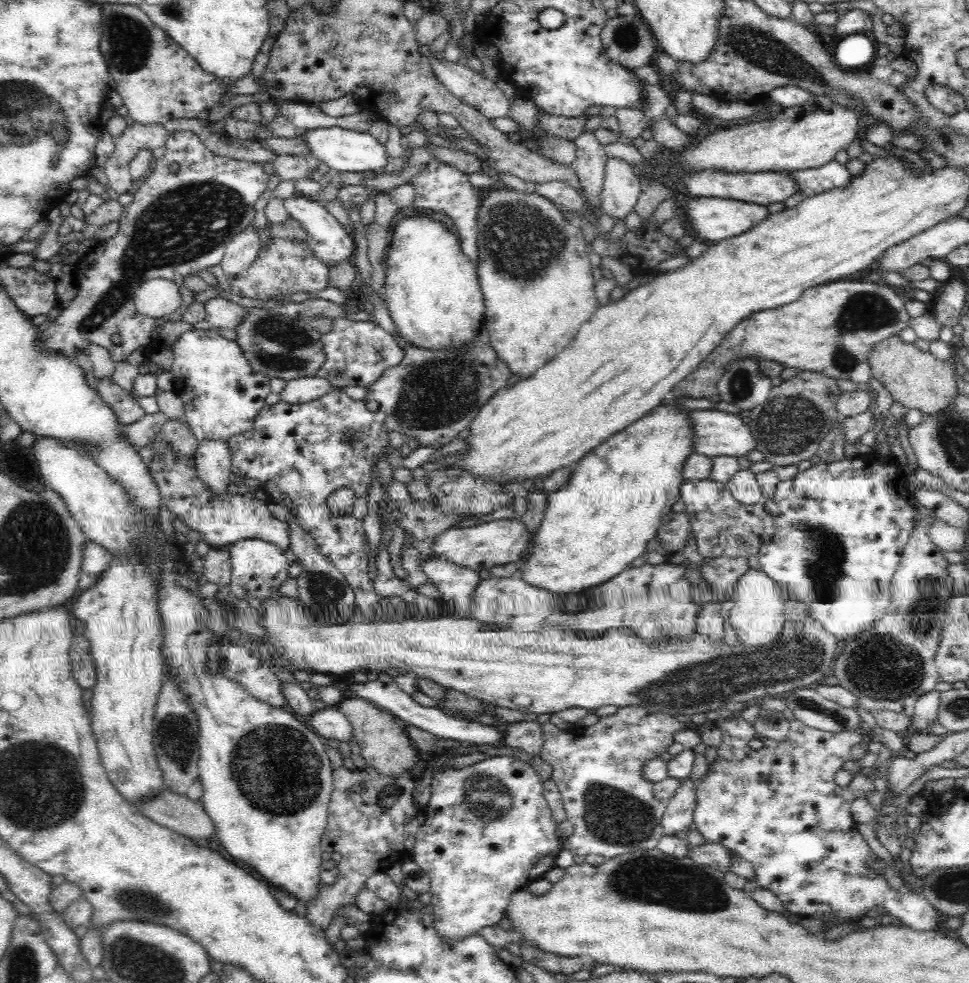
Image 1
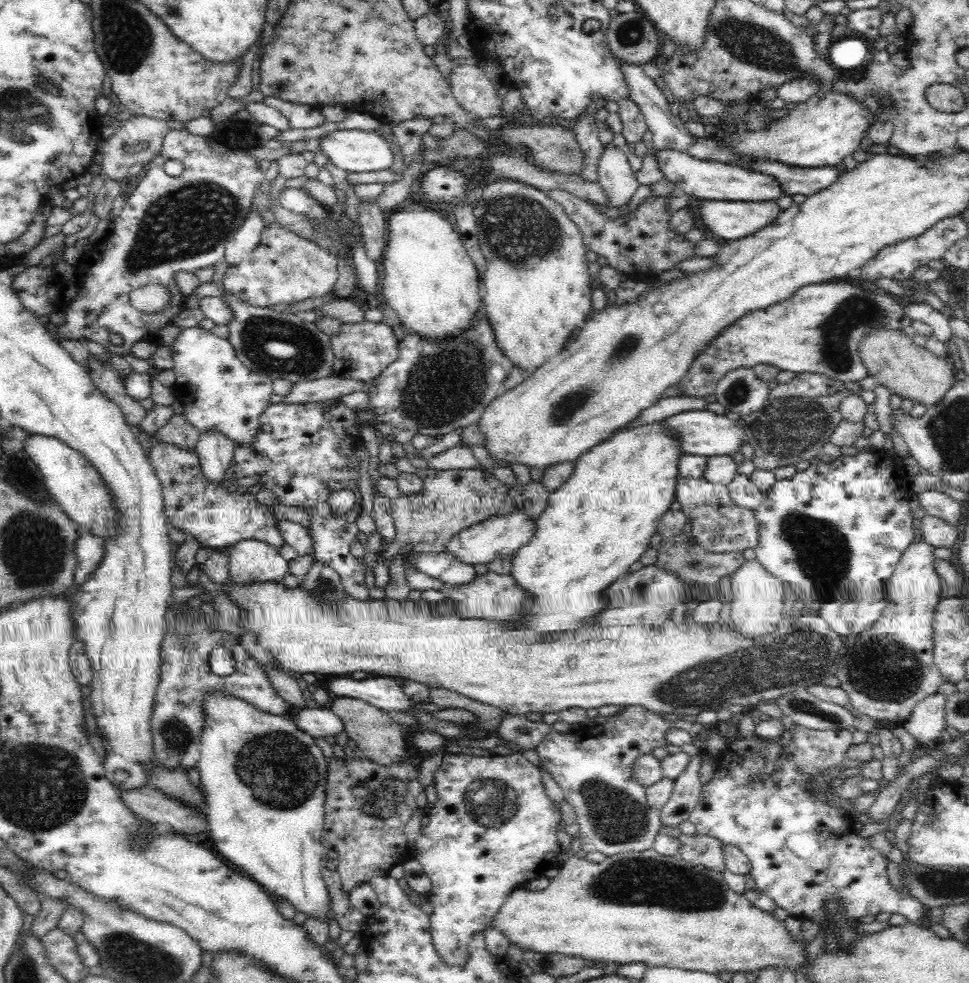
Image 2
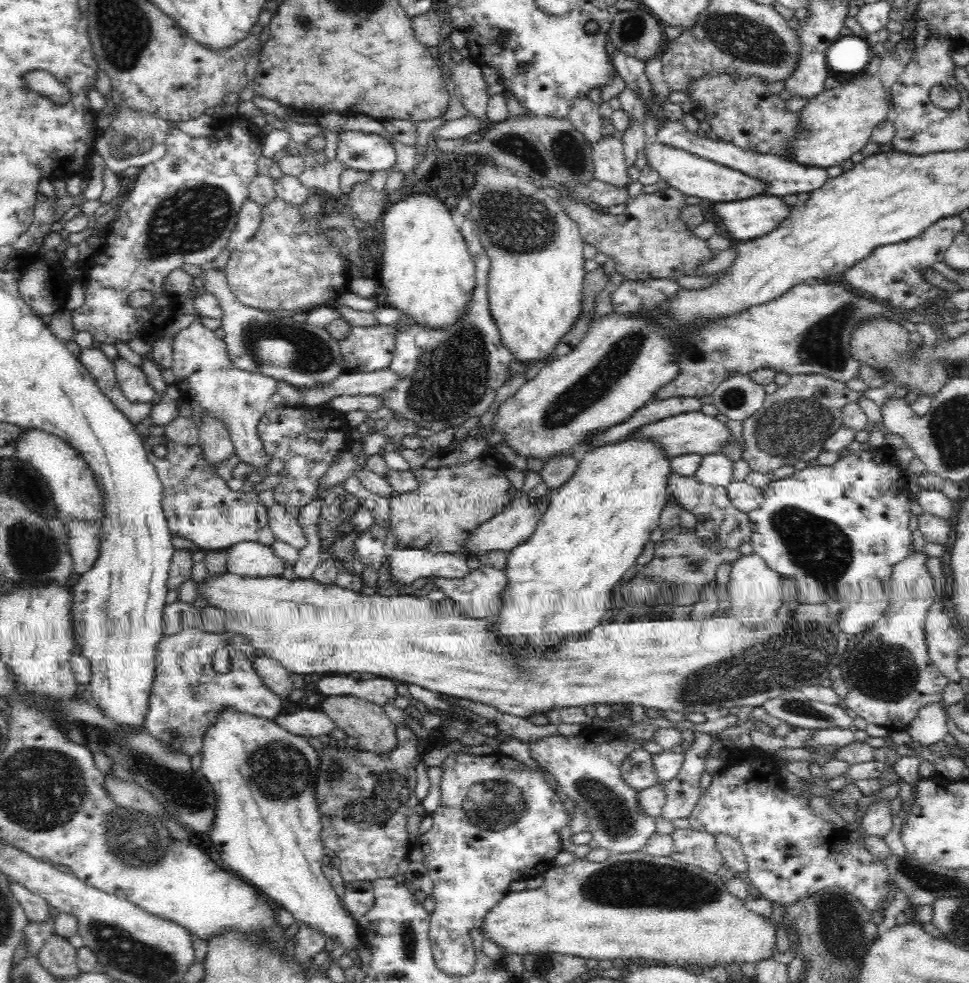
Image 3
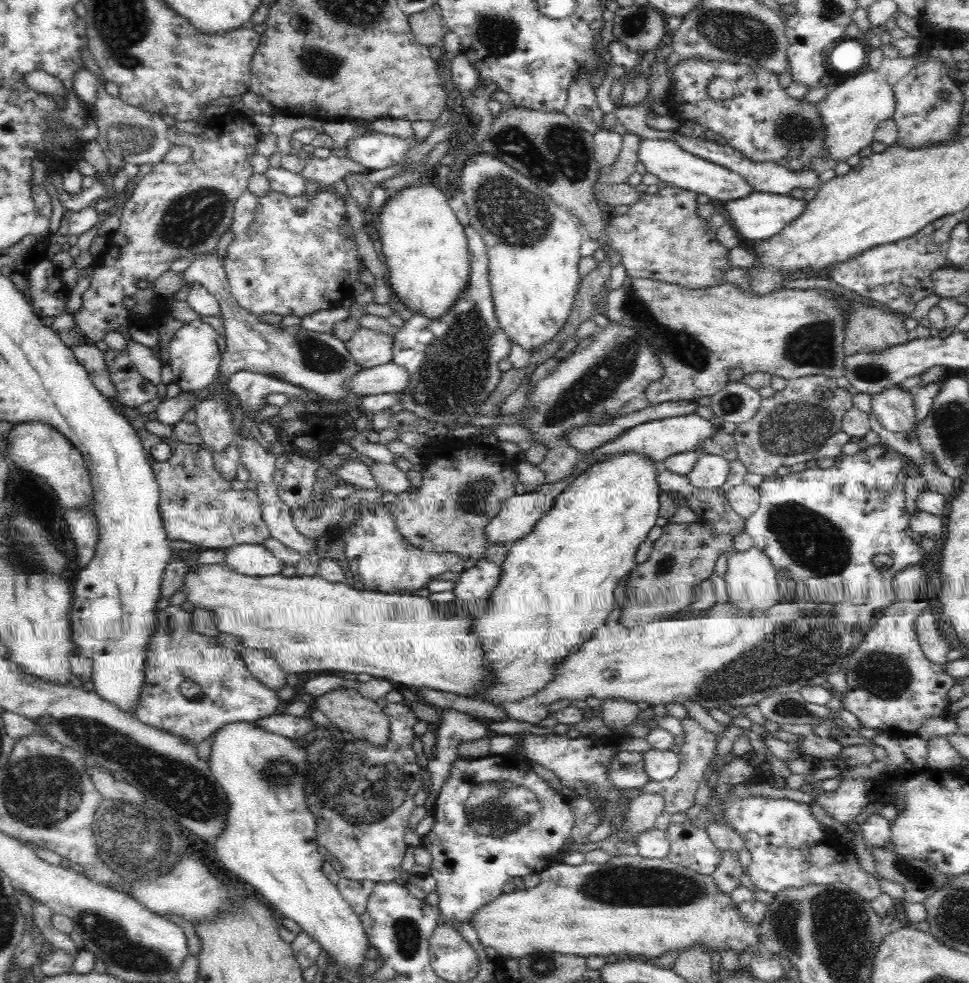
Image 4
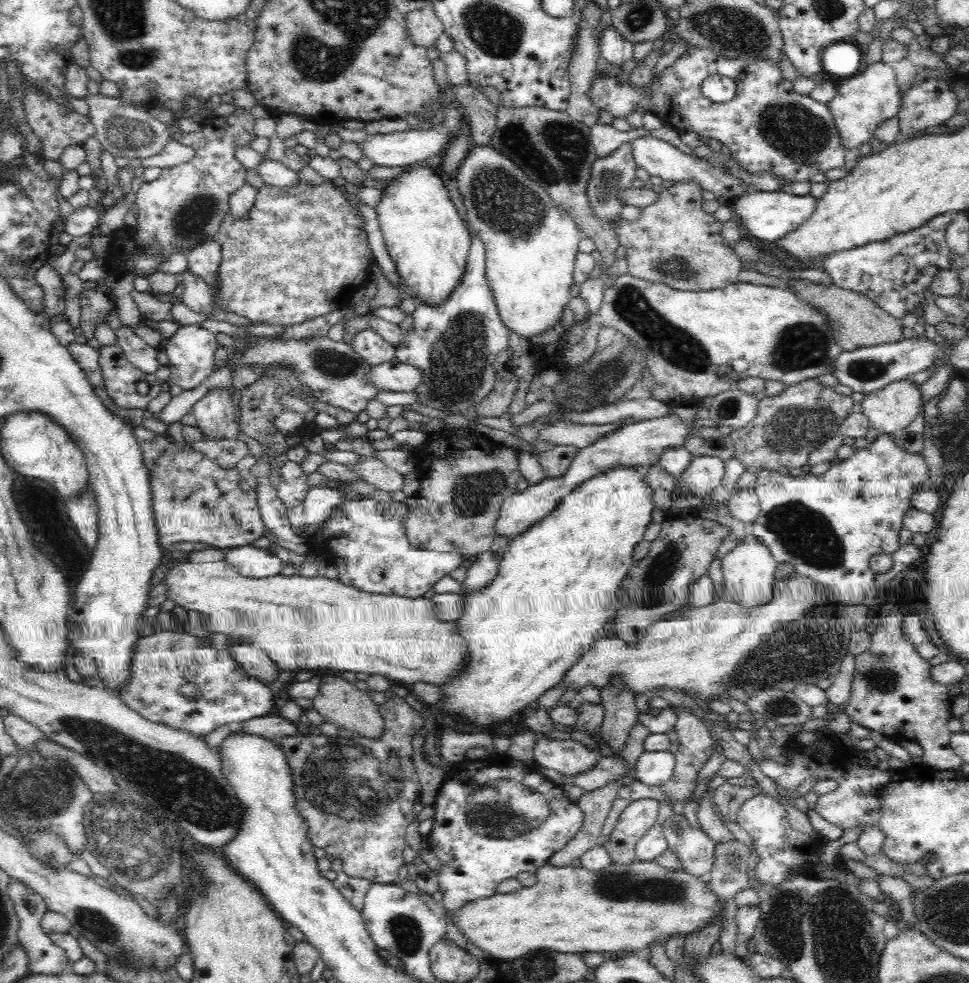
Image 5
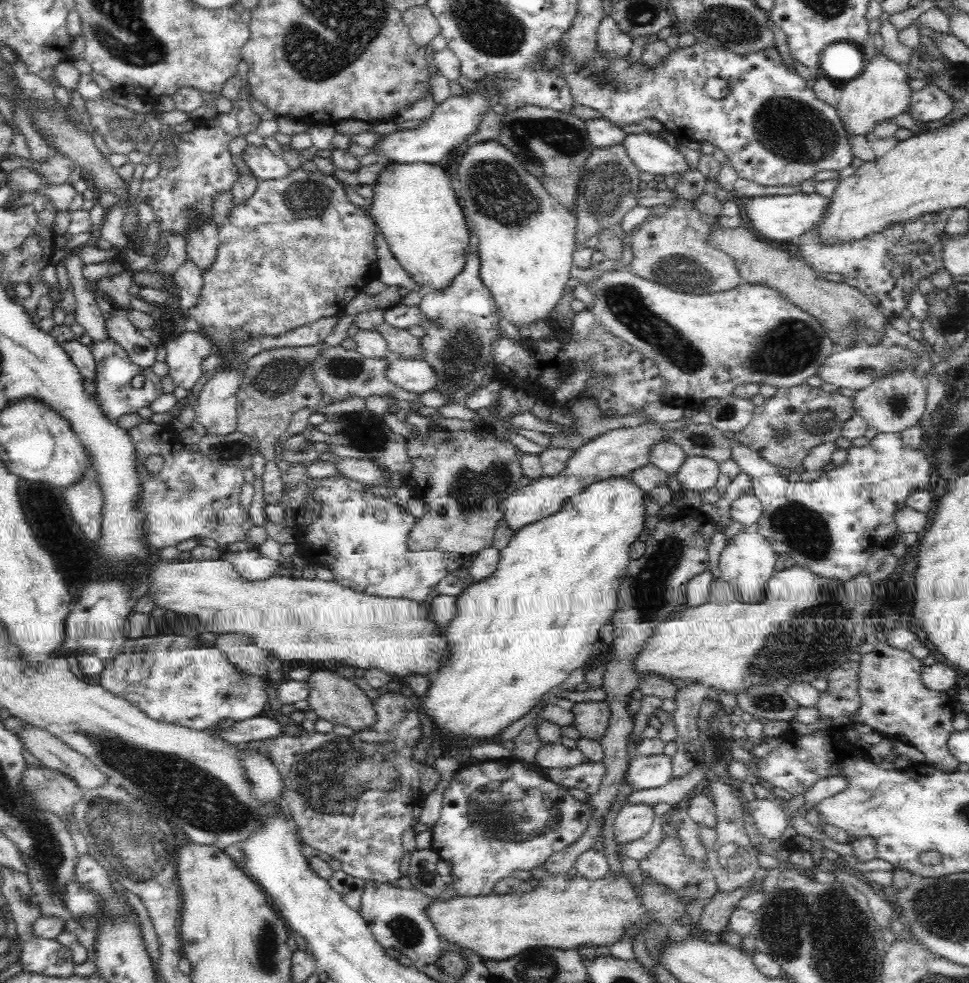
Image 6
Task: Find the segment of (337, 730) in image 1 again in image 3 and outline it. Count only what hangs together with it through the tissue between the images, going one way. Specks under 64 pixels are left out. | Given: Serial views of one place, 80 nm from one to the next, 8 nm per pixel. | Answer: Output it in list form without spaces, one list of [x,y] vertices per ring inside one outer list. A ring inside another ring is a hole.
[[[316,707],[303,708],[296,714],[282,714],[272,720],[287,732],[300,737],[328,735],[335,728],[330,718]]]

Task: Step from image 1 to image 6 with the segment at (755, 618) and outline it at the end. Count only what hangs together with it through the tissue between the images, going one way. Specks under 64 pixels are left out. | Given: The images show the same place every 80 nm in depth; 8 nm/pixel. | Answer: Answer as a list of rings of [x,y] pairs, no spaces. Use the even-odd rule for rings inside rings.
[[[738,532],[732,538],[726,538],[726,546],[720,553],[720,578],[734,588],[738,599],[748,604],[756,603],[758,600],[764,600],[763,588],[775,572],[776,559],[776,552],[764,536],[758,532]]]

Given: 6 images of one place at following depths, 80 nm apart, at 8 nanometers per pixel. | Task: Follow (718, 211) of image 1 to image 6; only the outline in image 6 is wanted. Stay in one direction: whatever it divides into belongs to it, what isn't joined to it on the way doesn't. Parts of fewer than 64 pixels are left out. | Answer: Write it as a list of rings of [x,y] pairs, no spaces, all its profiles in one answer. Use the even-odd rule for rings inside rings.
[[[795,193],[790,195],[756,196],[746,204],[746,214],[754,228],[764,236],[770,238],[771,243],[783,245],[788,238],[797,239],[801,235],[808,234],[825,216],[825,210],[829,207],[829,198],[819,193]]]

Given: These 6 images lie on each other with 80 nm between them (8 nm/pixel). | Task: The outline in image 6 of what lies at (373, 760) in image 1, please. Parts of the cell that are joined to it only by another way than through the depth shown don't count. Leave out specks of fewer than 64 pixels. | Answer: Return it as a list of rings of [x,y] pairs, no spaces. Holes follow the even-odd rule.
[[[318,668],[312,669],[305,681],[308,683],[309,708],[316,712],[318,718],[332,724],[343,724],[354,732],[364,731],[375,723],[376,714],[372,700],[353,680],[340,677],[336,670]]]

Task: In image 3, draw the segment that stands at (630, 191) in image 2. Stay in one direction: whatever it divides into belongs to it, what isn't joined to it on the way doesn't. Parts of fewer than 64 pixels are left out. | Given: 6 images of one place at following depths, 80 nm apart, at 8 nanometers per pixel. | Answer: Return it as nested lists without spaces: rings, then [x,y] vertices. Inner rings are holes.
[[[602,135],[592,145],[594,176],[606,184],[628,186],[630,178],[624,167],[623,142],[613,135]]]

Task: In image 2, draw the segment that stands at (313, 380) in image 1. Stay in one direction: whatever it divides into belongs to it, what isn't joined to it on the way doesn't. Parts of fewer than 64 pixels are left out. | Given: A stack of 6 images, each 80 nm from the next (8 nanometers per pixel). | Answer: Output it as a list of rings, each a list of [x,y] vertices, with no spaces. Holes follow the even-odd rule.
[[[334,376],[310,382],[299,382],[292,385],[290,393],[284,397],[284,402],[288,404],[321,403],[340,399],[345,394],[352,394],[352,392],[368,393],[377,378],[358,380],[357,378]]]

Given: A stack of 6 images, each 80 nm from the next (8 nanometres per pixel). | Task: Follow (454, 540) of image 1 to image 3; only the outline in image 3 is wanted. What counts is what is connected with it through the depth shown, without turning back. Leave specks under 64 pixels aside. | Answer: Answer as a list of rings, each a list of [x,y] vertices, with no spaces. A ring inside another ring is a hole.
[[[548,489],[544,496],[538,496],[538,498],[530,498],[526,493],[512,498],[503,512],[496,514],[490,520],[484,521],[484,524],[481,524],[472,532],[472,536],[465,544],[469,554],[473,557],[480,556],[482,552],[490,552],[490,550],[504,550],[504,552],[508,552],[508,550],[512,550],[518,544],[524,543],[524,540],[528,540],[532,532],[536,530],[540,517],[548,509],[550,497],[554,491]]]

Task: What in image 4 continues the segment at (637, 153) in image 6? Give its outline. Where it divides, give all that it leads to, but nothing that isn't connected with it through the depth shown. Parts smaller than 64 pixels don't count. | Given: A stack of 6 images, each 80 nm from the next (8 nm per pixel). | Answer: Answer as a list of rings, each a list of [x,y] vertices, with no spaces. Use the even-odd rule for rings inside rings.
[[[641,139],[638,155],[638,161],[645,166],[647,172],[657,176],[662,182],[668,182],[669,186],[694,192],[697,195],[706,194],[715,203],[738,200],[751,195],[754,191],[738,173],[712,161],[694,156],[674,141]]]

